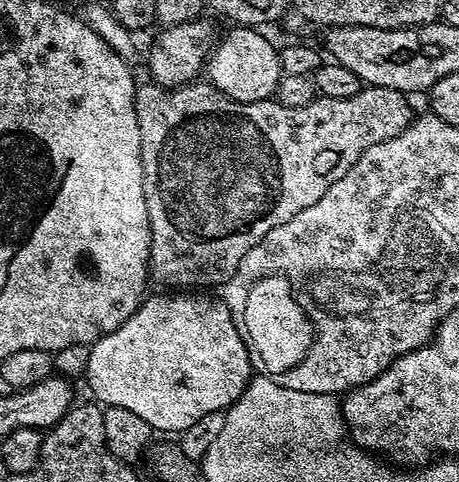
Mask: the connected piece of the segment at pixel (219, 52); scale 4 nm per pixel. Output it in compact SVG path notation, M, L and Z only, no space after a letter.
M235 27L232 33L222 34L206 66L205 73L210 84L222 91L229 99L241 103L257 103L274 98L283 68L279 62L279 49L271 46L267 37L262 37L255 27Z

